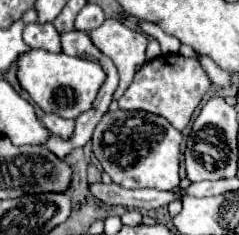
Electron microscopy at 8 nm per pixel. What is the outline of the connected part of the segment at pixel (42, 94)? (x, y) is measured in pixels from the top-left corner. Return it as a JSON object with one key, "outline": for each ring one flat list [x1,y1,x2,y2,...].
{"outline":[[30,49,24,55,20,55,16,63,18,63,16,71,18,83,30,95,30,99,44,113,54,113,64,119,76,119,80,113,88,111,106,77,102,67,94,61,70,57,64,53,50,53,44,49]]}

